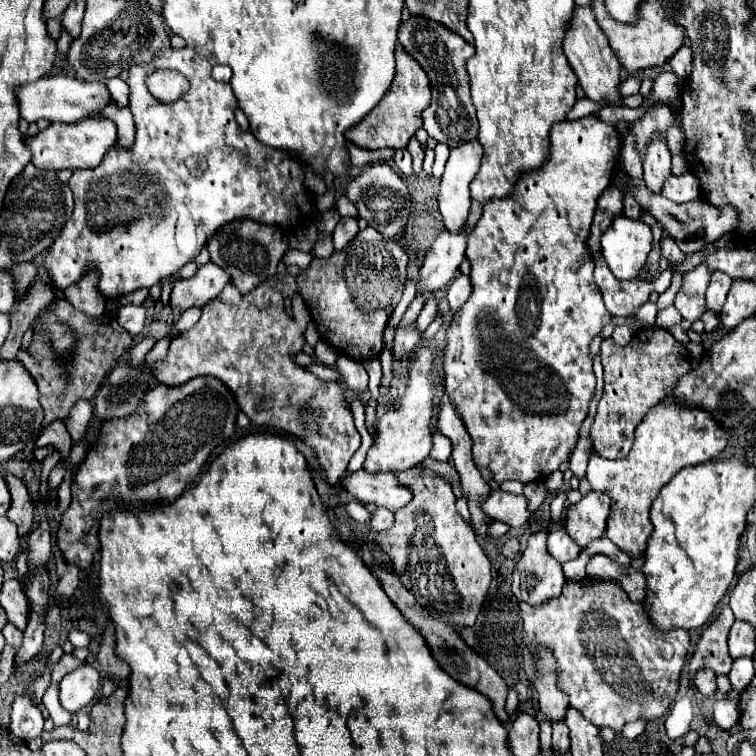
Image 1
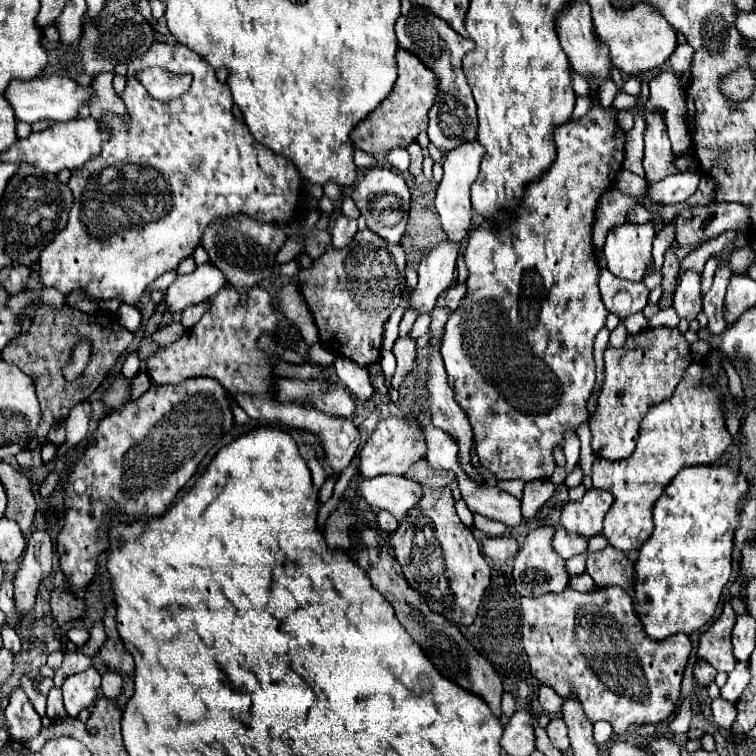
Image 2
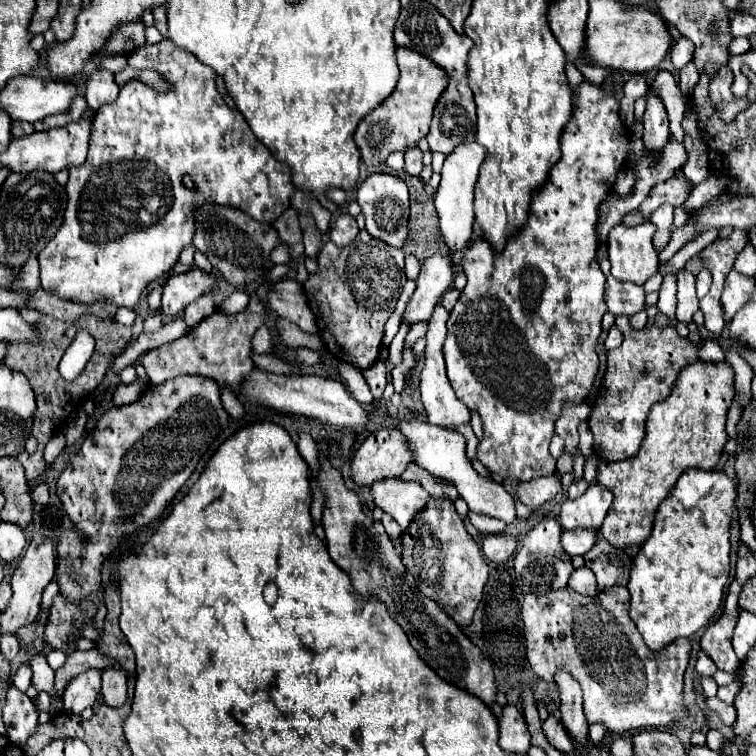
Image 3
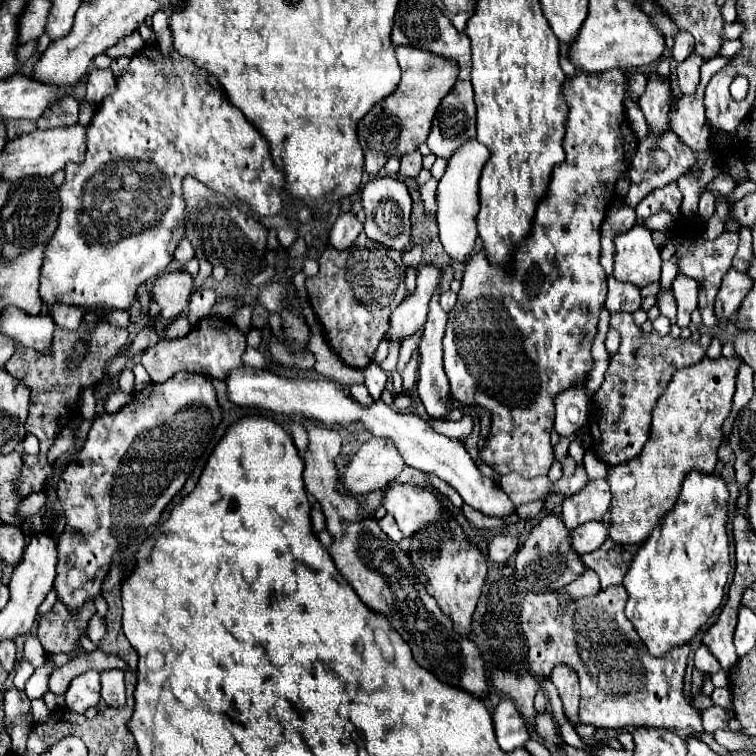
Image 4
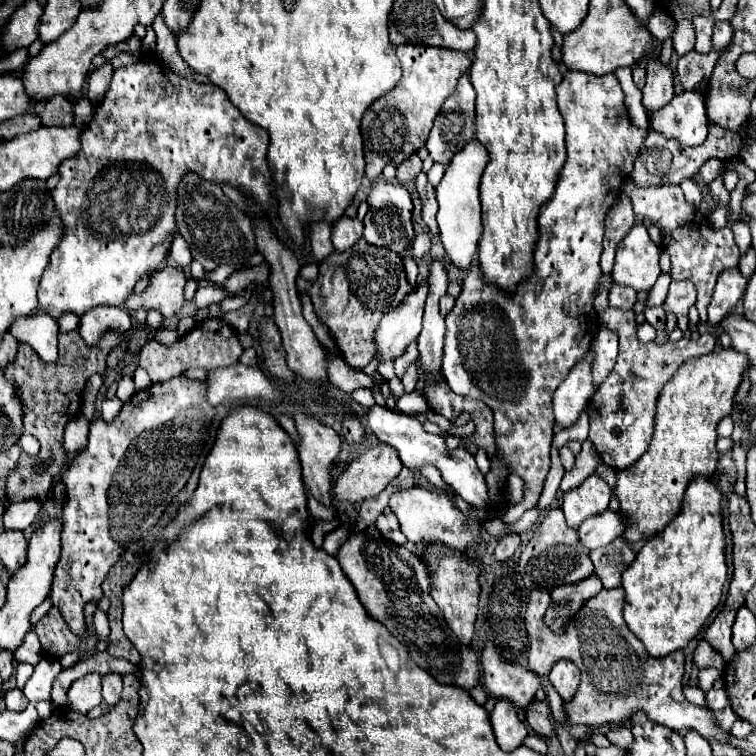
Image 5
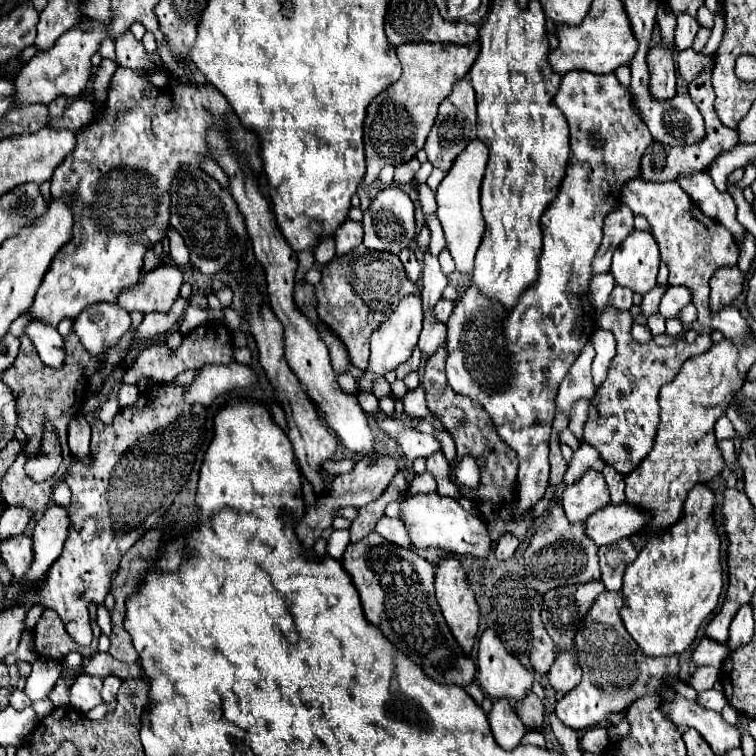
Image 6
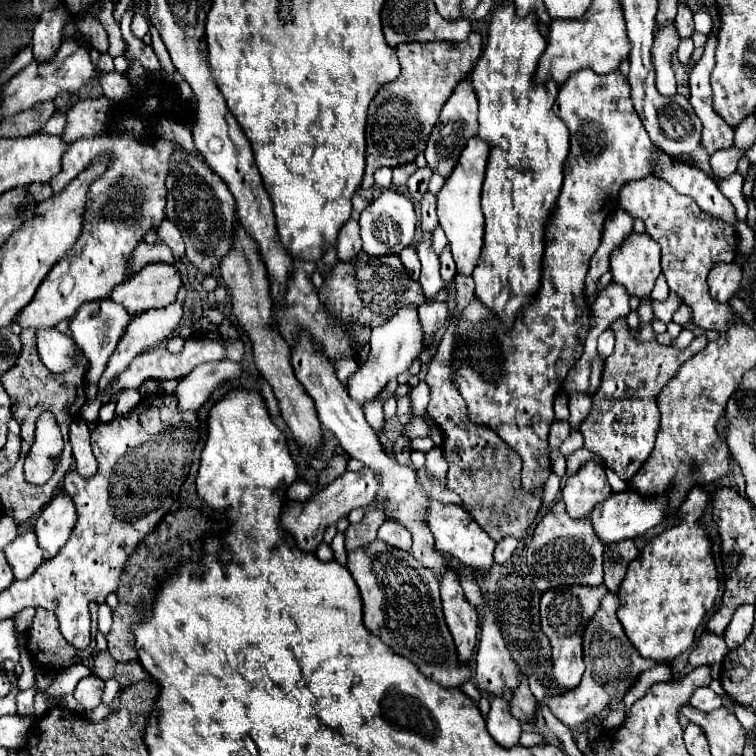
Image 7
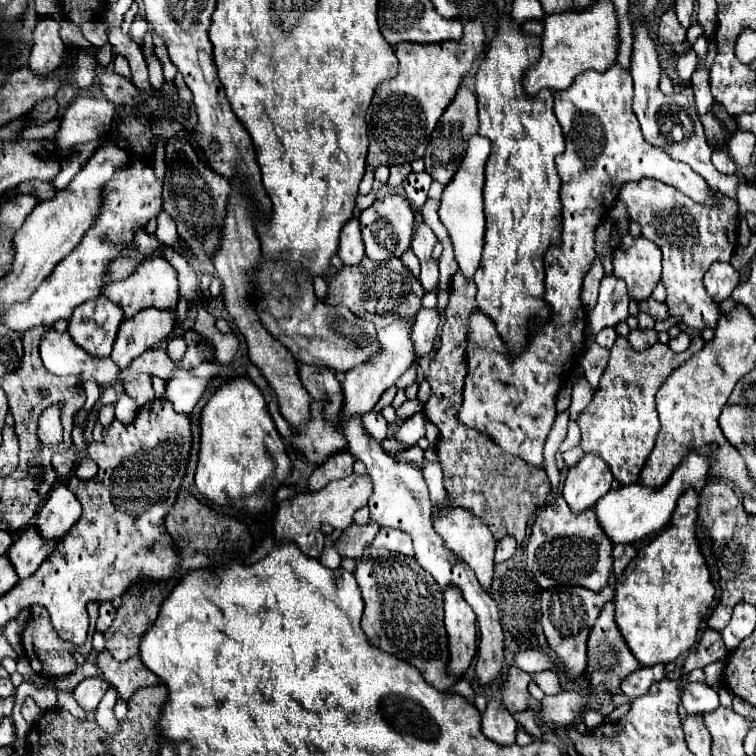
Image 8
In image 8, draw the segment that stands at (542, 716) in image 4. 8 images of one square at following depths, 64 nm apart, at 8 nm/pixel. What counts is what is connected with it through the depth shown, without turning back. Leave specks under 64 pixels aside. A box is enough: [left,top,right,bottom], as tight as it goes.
[500,666,532,714]

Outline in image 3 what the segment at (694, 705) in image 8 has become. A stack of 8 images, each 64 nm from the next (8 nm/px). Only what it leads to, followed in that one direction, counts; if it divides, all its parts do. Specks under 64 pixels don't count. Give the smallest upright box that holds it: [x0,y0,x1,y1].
[716,680,740,704]

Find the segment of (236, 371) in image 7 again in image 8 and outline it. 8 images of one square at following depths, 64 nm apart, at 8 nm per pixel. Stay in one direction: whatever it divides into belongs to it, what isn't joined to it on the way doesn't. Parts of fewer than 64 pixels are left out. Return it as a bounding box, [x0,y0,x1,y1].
[162,362,220,414]

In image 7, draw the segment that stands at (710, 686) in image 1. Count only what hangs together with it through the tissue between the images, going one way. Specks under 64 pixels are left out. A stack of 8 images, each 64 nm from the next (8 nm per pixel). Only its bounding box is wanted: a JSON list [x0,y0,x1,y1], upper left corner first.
[688,632,728,666]

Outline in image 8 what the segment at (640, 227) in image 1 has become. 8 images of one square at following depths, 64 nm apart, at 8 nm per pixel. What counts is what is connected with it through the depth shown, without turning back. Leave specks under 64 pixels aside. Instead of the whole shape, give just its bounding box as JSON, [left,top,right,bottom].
[614,236,662,302]

